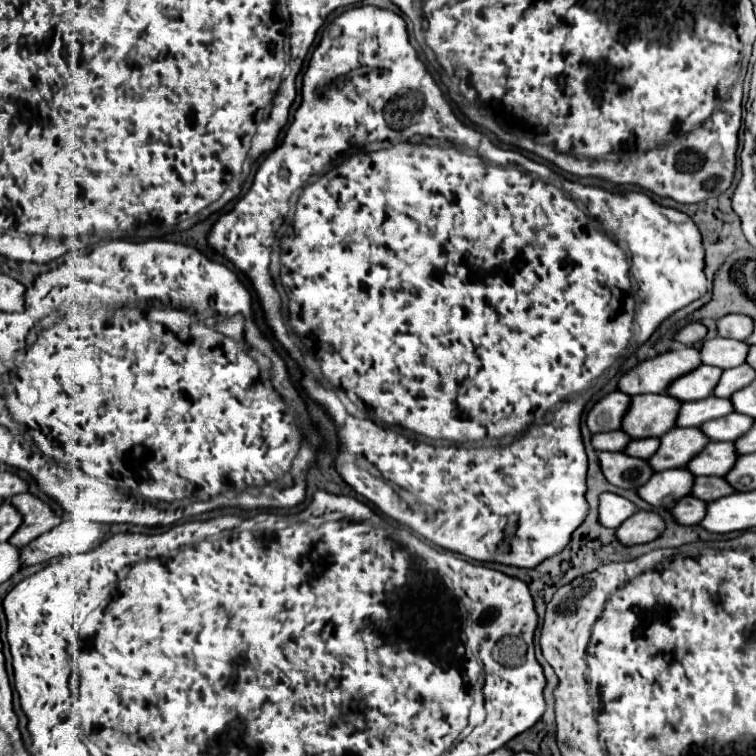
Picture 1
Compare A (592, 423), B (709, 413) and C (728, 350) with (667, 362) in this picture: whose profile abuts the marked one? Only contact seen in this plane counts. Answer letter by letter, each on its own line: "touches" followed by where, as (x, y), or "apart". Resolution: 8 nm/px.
A: touches (624, 392)
B: apart
C: touches (699, 357)

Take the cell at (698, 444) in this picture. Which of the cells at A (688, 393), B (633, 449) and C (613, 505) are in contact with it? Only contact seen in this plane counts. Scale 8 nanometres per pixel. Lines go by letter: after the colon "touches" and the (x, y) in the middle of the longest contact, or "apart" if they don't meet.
A: apart
B: touches (655, 451)
C: apart

